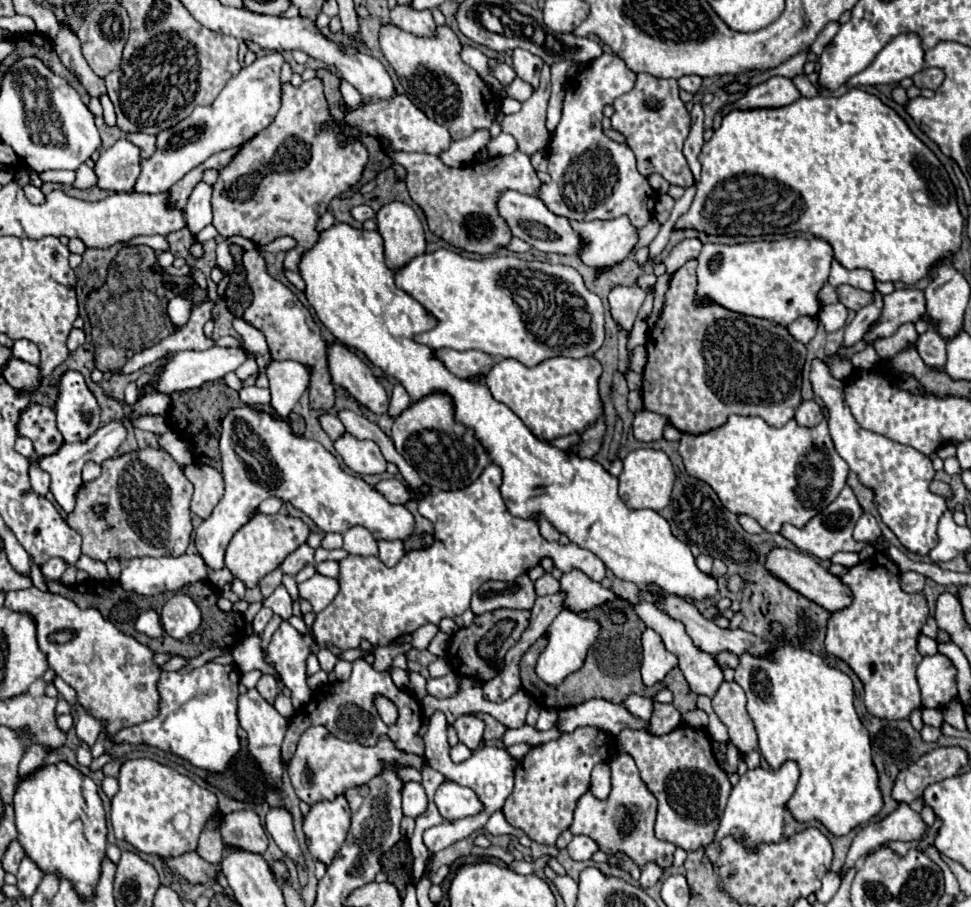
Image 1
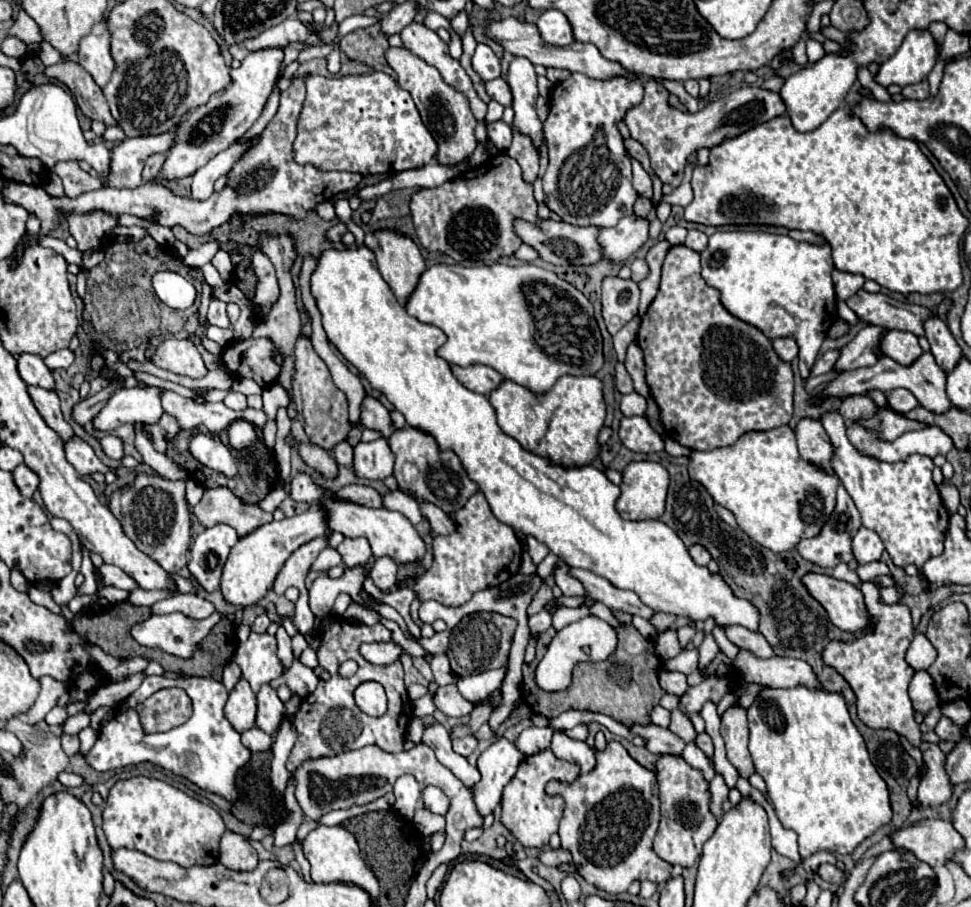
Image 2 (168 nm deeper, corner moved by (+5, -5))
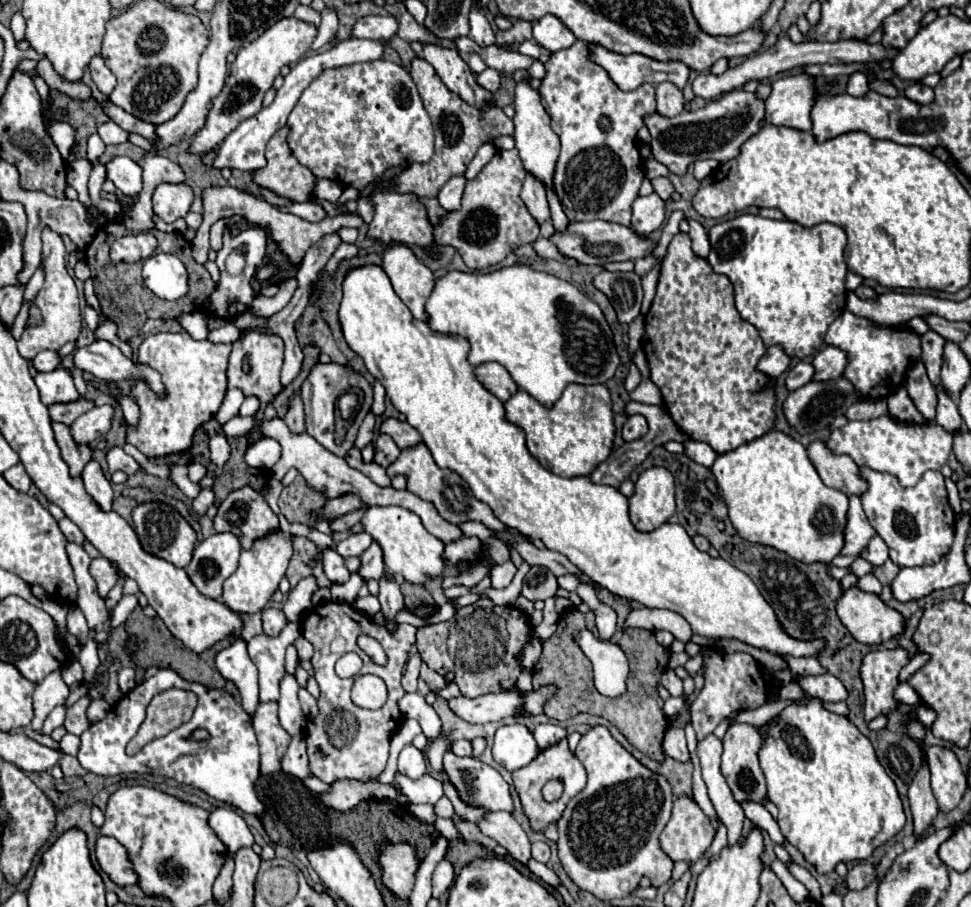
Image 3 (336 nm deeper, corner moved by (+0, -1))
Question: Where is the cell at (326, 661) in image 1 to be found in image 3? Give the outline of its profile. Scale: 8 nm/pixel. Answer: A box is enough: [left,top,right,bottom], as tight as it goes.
[294,637,314,661]

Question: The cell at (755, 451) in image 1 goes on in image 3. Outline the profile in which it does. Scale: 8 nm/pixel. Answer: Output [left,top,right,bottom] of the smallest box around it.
[712,431,848,563]

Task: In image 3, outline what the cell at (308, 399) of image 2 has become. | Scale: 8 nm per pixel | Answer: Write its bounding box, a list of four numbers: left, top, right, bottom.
[300,363,372,457]

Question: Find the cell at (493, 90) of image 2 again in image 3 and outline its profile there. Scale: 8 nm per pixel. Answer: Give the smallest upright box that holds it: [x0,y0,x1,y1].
[476,67,500,93]

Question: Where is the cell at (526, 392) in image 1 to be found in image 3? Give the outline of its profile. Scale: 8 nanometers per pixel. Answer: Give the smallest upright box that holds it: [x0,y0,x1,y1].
[504,383,614,477]

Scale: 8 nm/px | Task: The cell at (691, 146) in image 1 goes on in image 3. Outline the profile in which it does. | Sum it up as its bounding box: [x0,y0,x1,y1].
[588,45,690,91]

